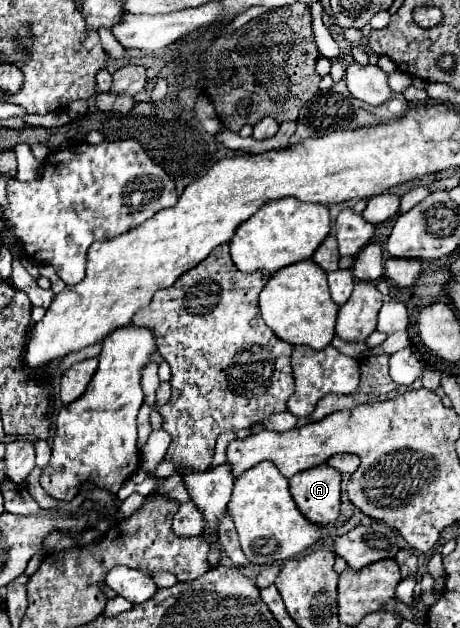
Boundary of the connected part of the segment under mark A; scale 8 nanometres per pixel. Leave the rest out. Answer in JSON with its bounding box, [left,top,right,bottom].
[290,463,340,527]

